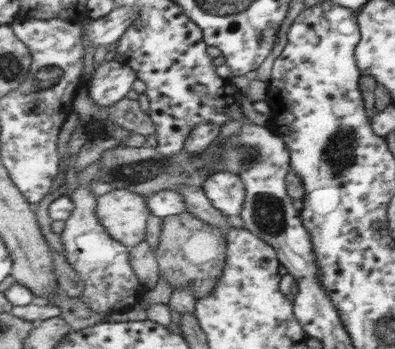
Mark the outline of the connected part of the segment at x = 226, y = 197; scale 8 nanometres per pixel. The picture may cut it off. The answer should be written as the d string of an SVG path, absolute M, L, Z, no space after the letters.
M232 171L212 173L201 184L201 188L212 206L226 216L238 216L248 196L244 180Z

